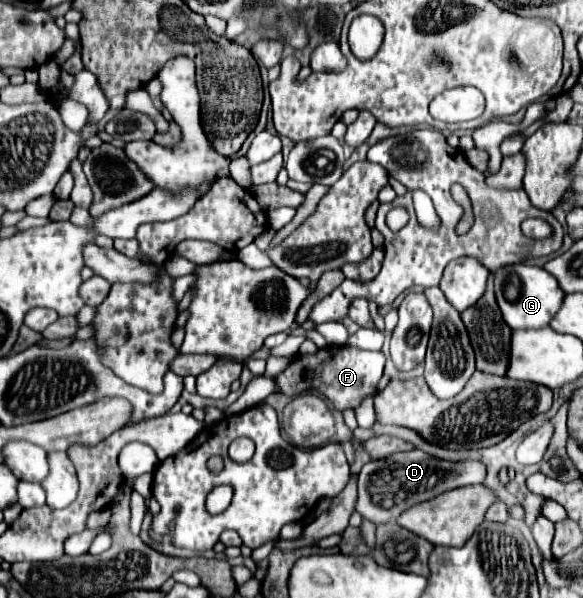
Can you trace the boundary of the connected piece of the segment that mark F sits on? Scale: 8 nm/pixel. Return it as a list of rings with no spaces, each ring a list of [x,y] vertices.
[[[327,347],[319,351],[317,355],[297,355],[295,361],[279,375],[275,377],[279,385],[279,393],[295,397],[309,389],[317,389],[321,395],[325,395],[333,405],[343,409],[355,409],[367,395],[371,395],[383,375],[385,355],[381,351],[363,351],[353,347]]]

